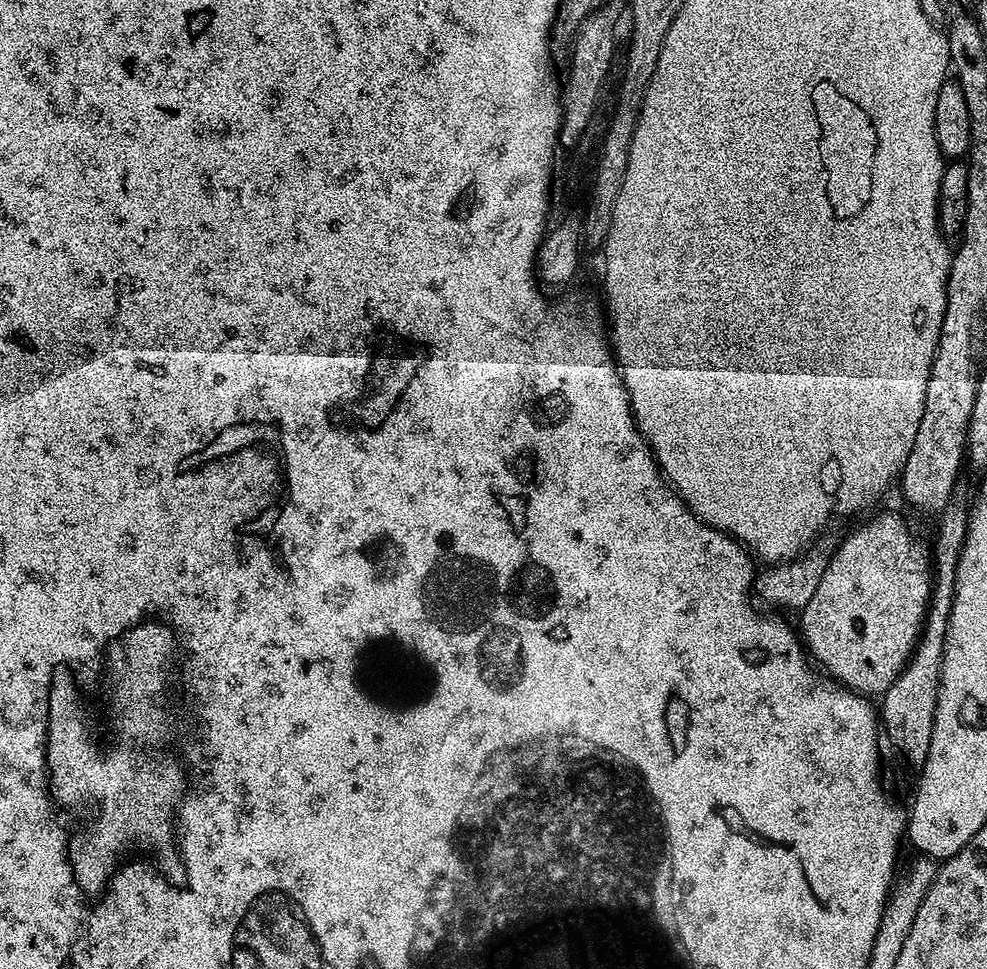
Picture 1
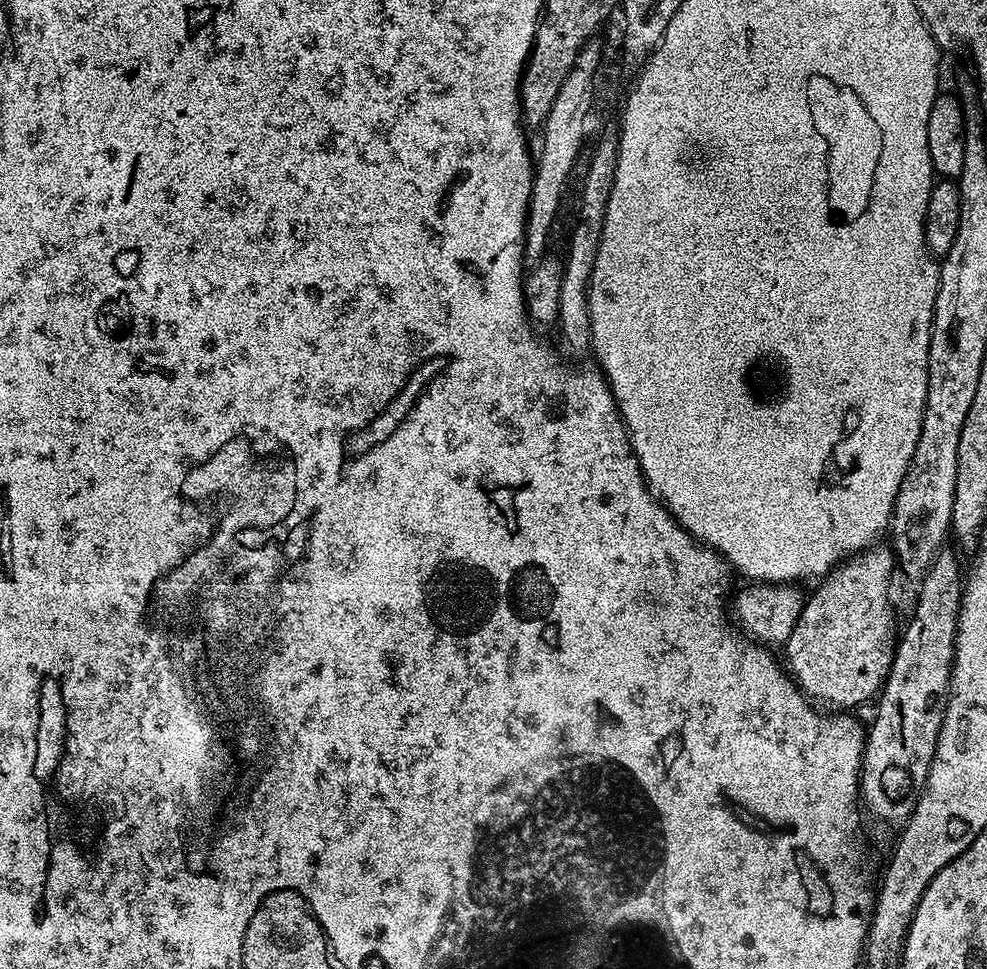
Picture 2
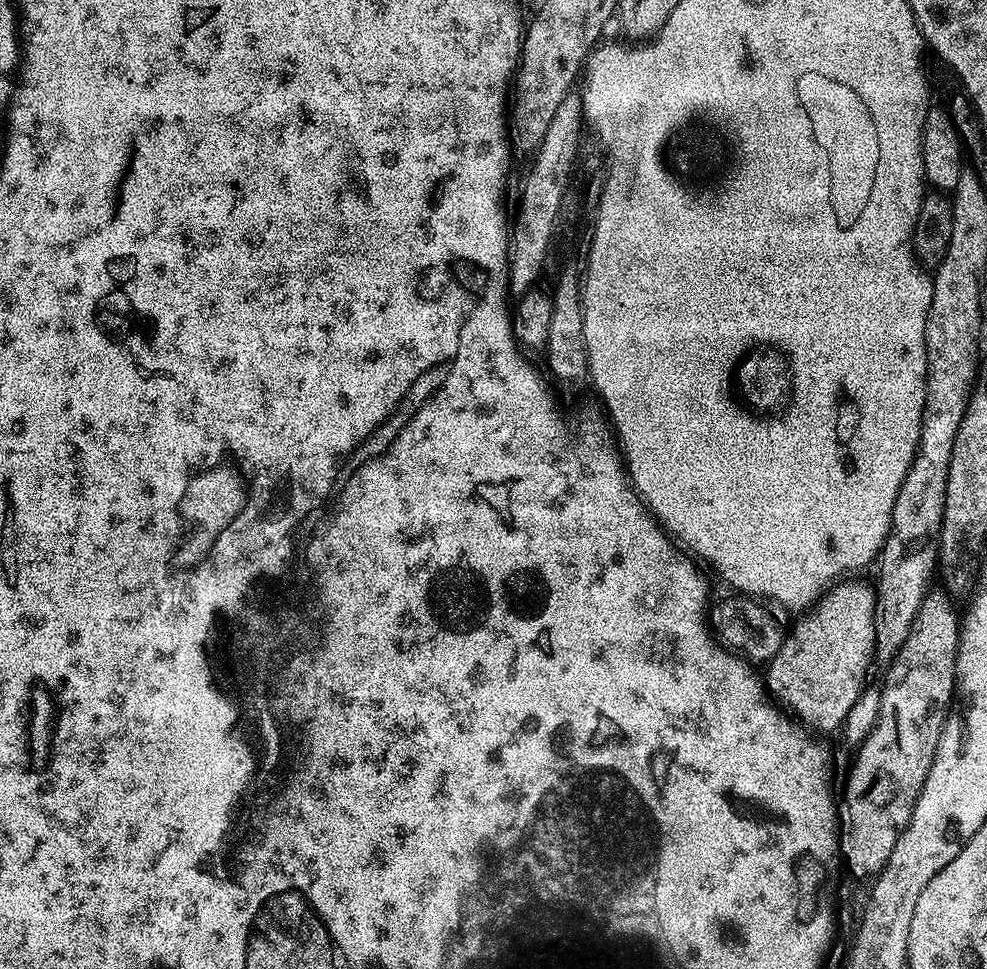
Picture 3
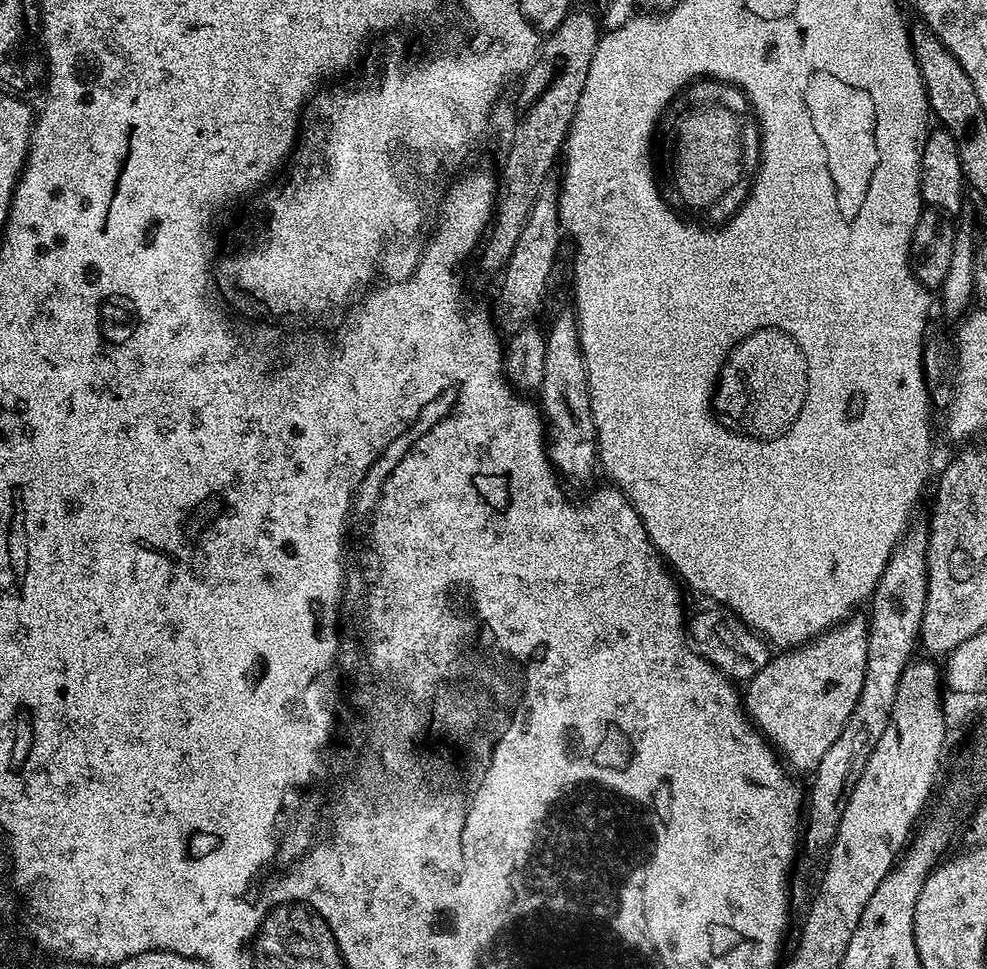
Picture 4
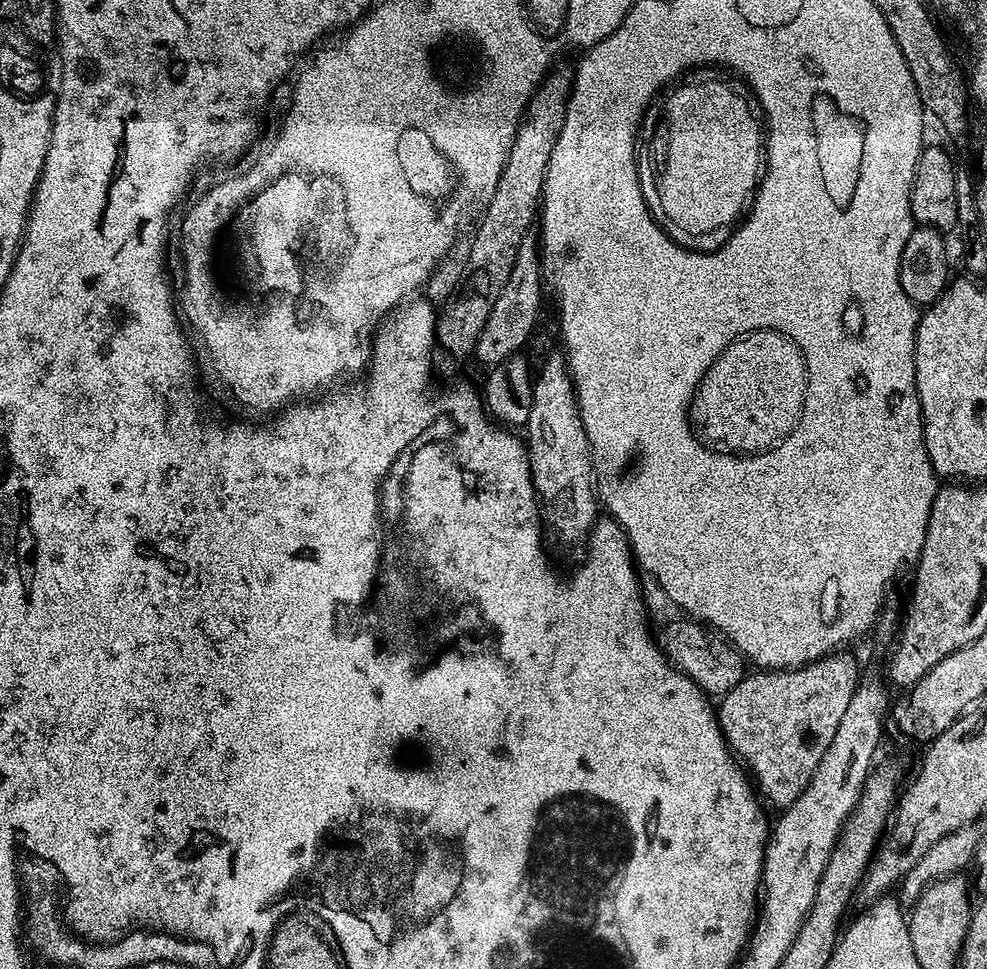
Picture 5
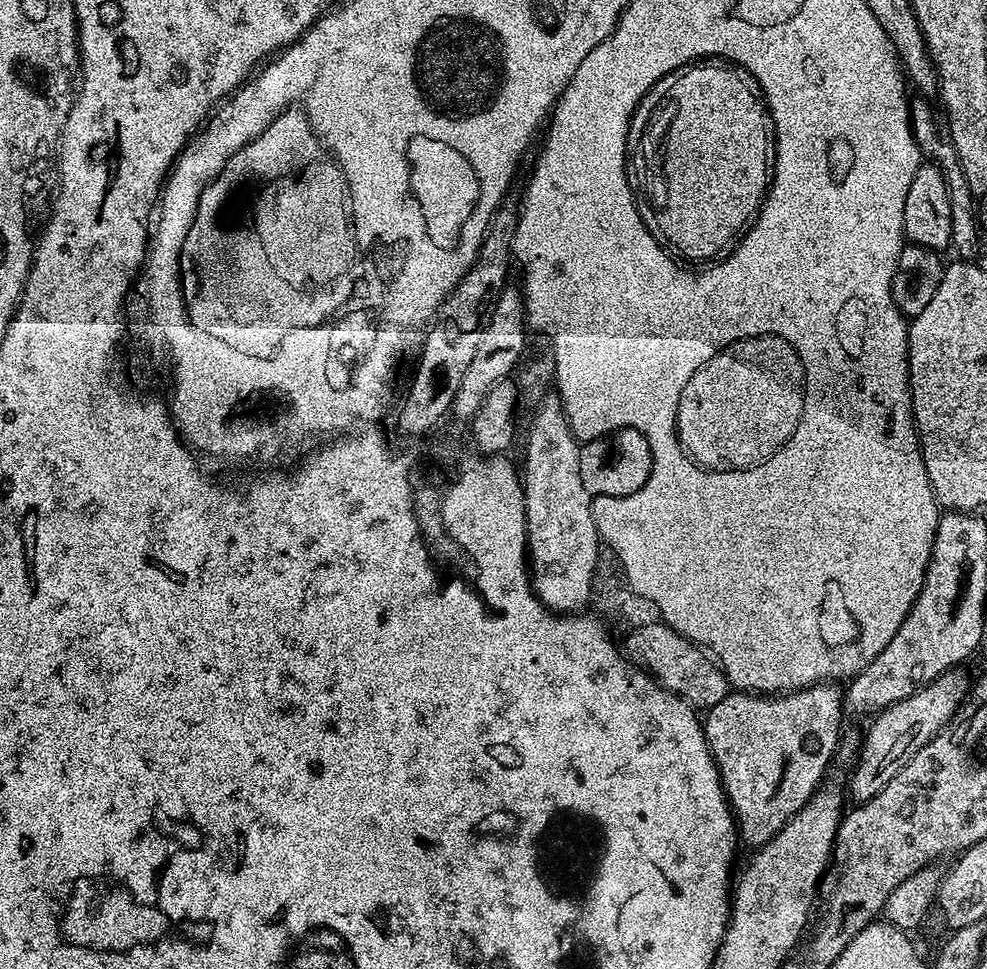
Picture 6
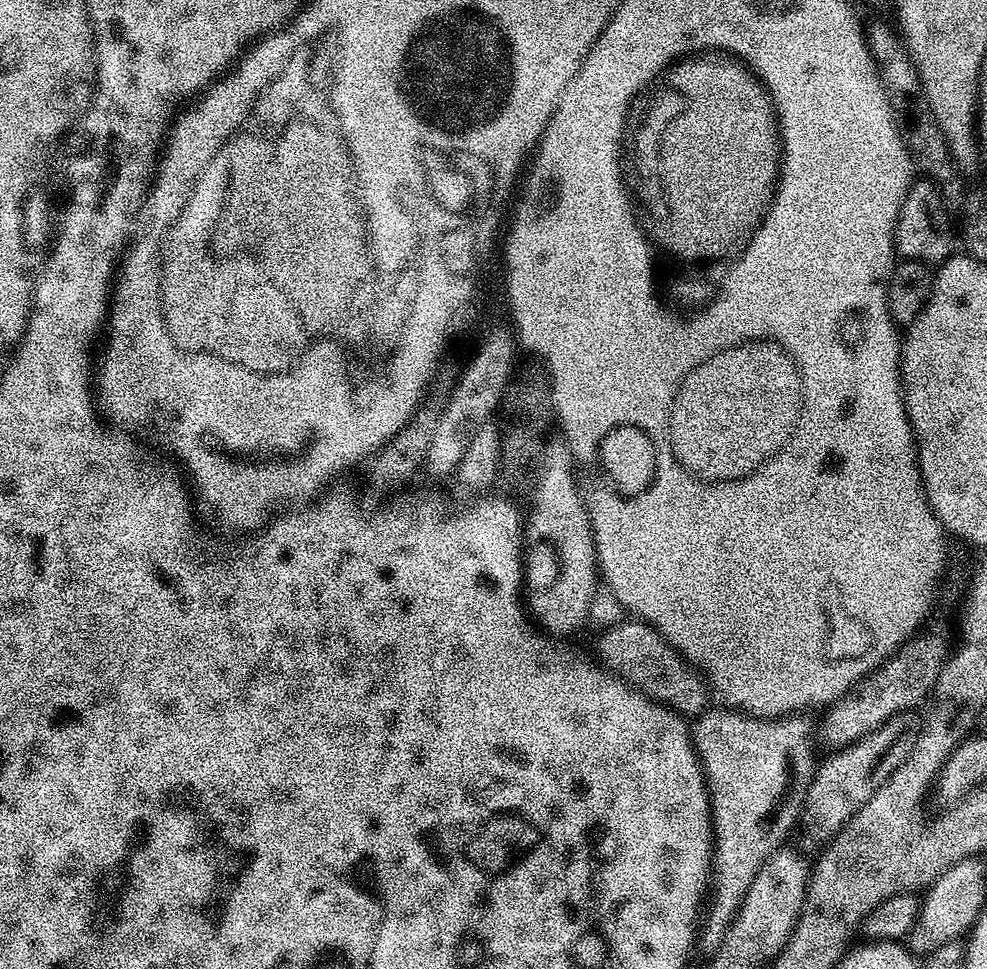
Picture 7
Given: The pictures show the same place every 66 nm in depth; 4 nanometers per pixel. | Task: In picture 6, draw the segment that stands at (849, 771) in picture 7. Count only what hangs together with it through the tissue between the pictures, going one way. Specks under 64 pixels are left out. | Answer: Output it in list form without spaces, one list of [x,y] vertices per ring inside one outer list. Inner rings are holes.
[[[960,666],[949,669],[934,678],[934,682],[910,694],[910,698],[902,698],[902,702],[894,702],[871,717],[872,725],[868,733],[863,733],[859,753],[854,760],[856,769],[852,772],[852,781],[846,784],[853,801],[874,798],[874,794],[878,794],[882,786],[886,786],[886,782],[890,782],[890,778],[894,778],[894,774],[898,774],[898,770],[902,770],[902,766],[906,766],[906,762],[914,758],[922,746],[926,746],[926,742],[934,739],[951,722],[970,691],[970,676],[964,670]]]

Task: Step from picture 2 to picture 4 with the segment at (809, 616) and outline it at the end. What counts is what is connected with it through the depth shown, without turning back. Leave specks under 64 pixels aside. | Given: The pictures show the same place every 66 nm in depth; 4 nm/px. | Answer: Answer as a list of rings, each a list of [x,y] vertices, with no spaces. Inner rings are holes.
[[[849,618],[837,624],[809,643],[777,651],[766,666],[743,685],[742,703],[748,719],[789,769],[797,768],[805,774],[816,769],[822,754],[826,754],[826,750],[834,746],[838,734],[842,734],[842,726],[846,726],[858,702],[858,694],[862,694],[862,682],[866,678],[868,625],[863,619],[856,619]]]

